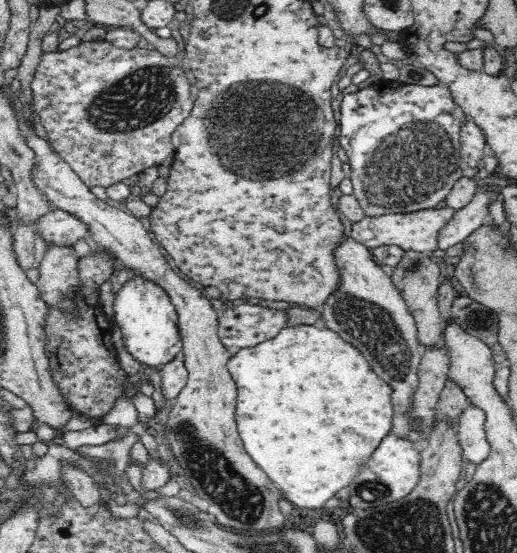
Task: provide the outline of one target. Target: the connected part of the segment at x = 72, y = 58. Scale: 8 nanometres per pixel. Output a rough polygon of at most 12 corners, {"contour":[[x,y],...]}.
{"contour":[[154,47],[41,55],[35,122],[87,186],[175,153],[195,100]]}

